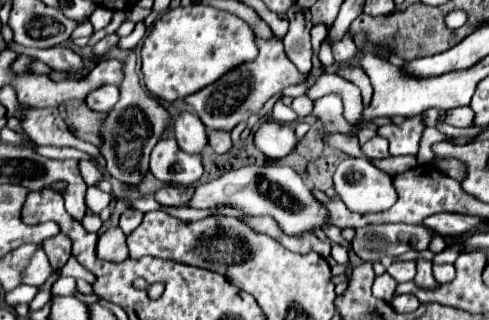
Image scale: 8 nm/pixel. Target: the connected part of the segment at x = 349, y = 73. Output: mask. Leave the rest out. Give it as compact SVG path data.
M335 62L331 66L324 66L325 74L337 74L344 79L348 79L350 83L358 85L360 91L362 91L362 99L364 99L364 105L368 107L370 105L370 99L372 99L372 85L370 85L370 79L368 75L362 71L362 69L350 64L339 64Z

